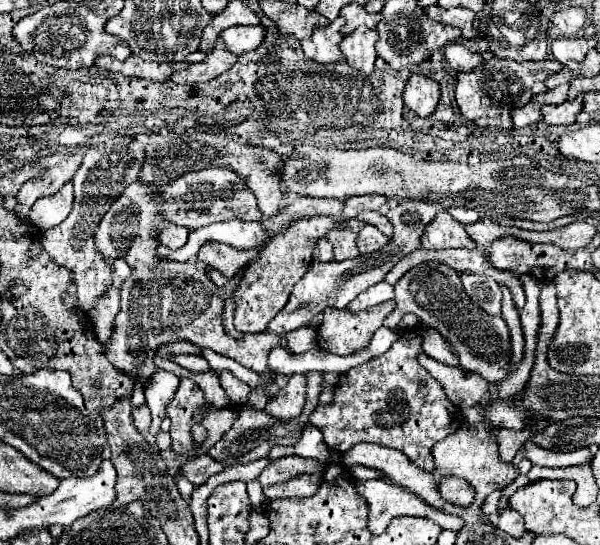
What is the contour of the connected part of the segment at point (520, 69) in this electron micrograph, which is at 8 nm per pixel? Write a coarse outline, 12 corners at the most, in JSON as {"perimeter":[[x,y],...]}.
{"perimeter":[[482,61],[458,73],[462,143],[512,133],[510,111],[546,93],[558,61]]}

